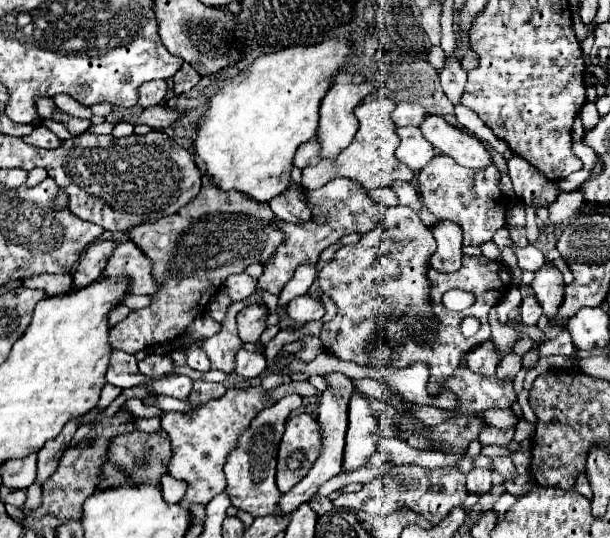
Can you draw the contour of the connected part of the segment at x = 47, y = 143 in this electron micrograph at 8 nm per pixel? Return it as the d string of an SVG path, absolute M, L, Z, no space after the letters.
M36 126L34 132L24 138L24 142L30 144L30 146L46 148L46 150L54 150L54 148L58 148L62 144L62 140L54 132L50 132L48 128L44 128L44 126Z

